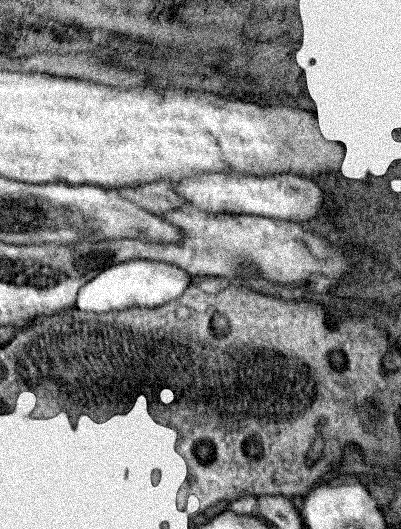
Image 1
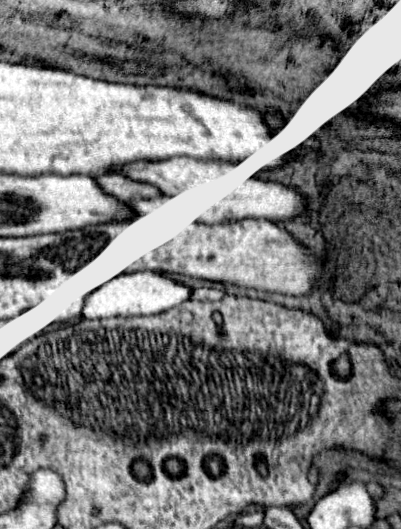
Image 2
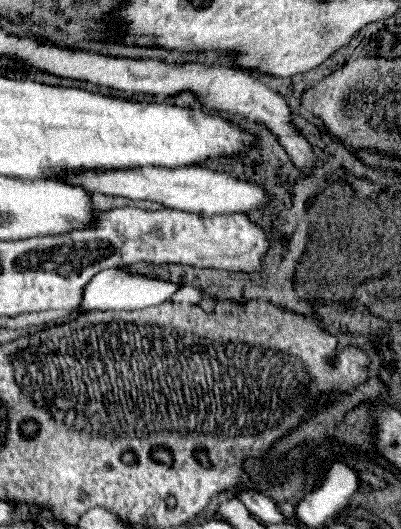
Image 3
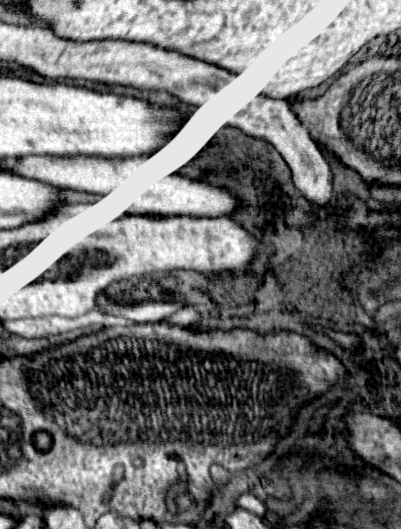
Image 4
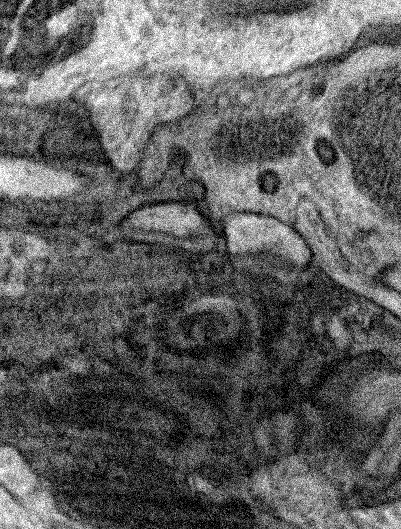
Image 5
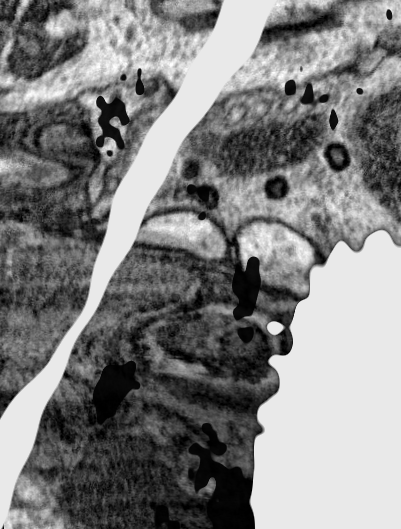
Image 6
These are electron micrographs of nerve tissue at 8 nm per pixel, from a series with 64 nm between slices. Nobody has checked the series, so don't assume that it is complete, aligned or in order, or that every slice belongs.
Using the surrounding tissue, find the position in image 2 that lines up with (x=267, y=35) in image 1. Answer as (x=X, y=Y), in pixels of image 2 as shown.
(x=256, y=21)

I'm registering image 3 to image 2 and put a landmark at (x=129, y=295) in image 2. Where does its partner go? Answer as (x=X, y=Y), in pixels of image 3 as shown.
(x=123, y=288)

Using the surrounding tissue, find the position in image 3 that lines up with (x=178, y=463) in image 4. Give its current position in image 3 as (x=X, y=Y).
(x=165, y=462)

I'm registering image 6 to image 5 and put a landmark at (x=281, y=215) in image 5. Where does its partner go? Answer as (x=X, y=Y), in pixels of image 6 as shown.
(x=290, y=221)

